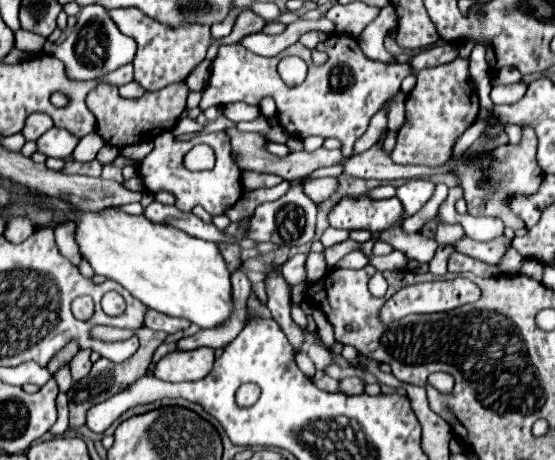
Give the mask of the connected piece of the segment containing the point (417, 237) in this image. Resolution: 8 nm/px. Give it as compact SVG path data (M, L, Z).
M394 226L394 228L388 228L386 232L382 232L380 240L392 244L394 250L404 252L410 260L418 260L418 262L426 262L426 264L434 258L434 252L438 248L434 238L426 240L426 236L422 236L422 234L408 234L400 226Z

